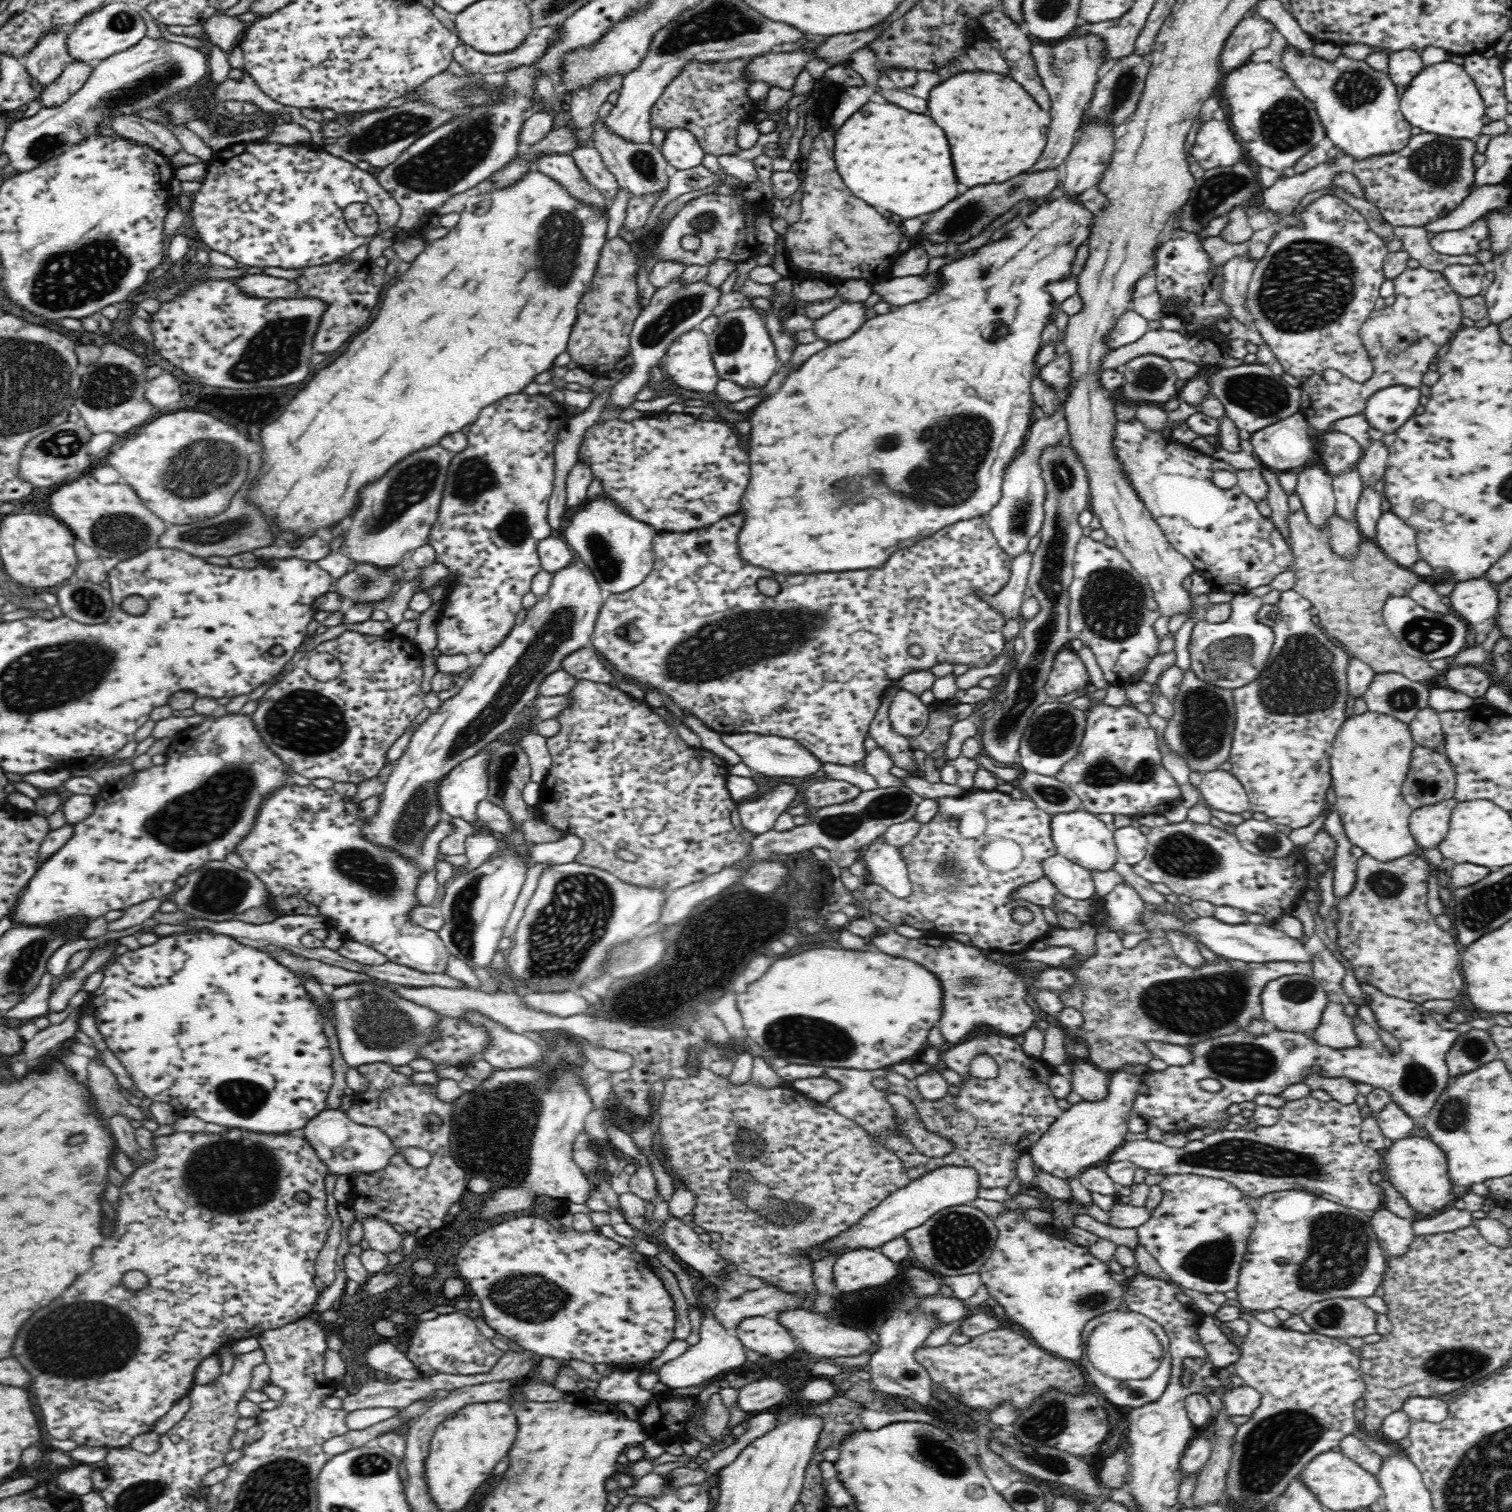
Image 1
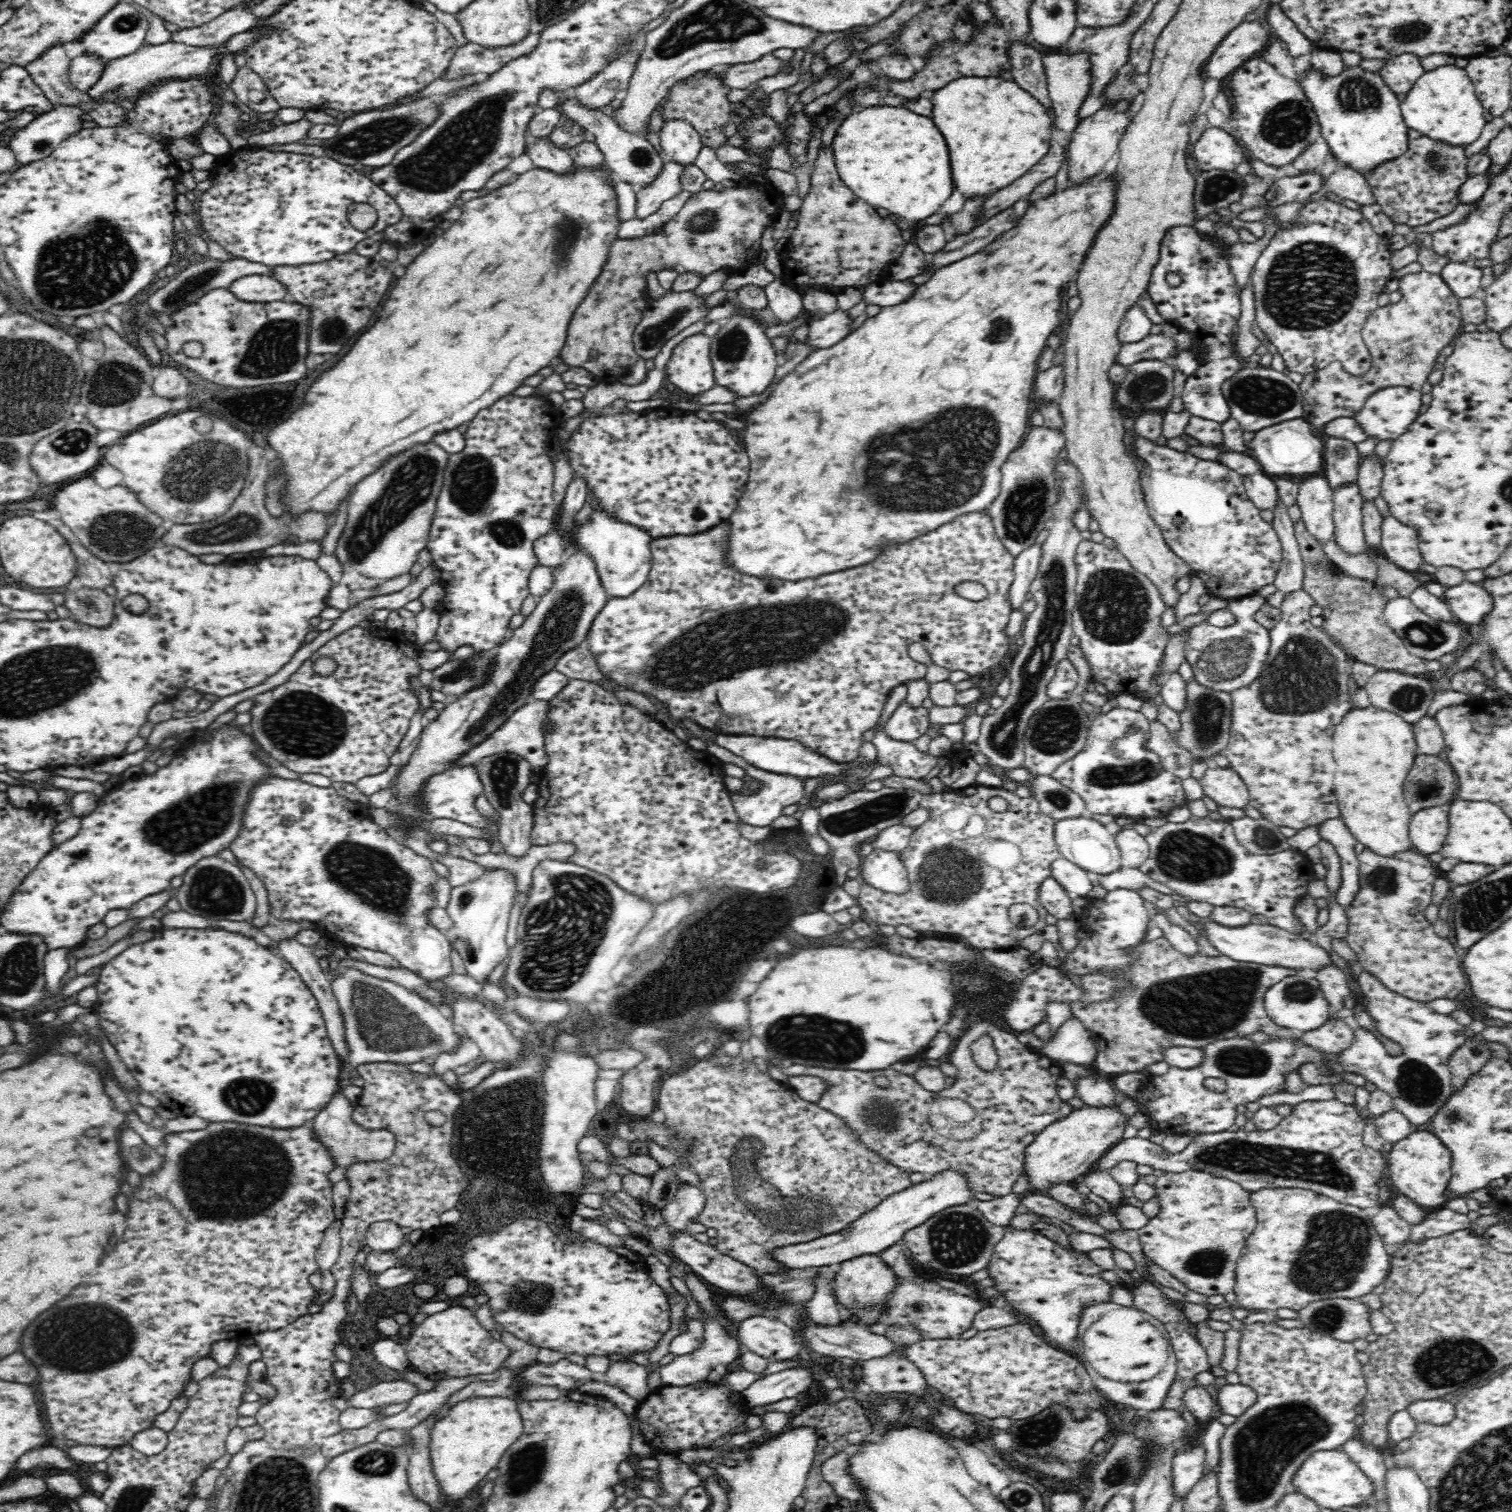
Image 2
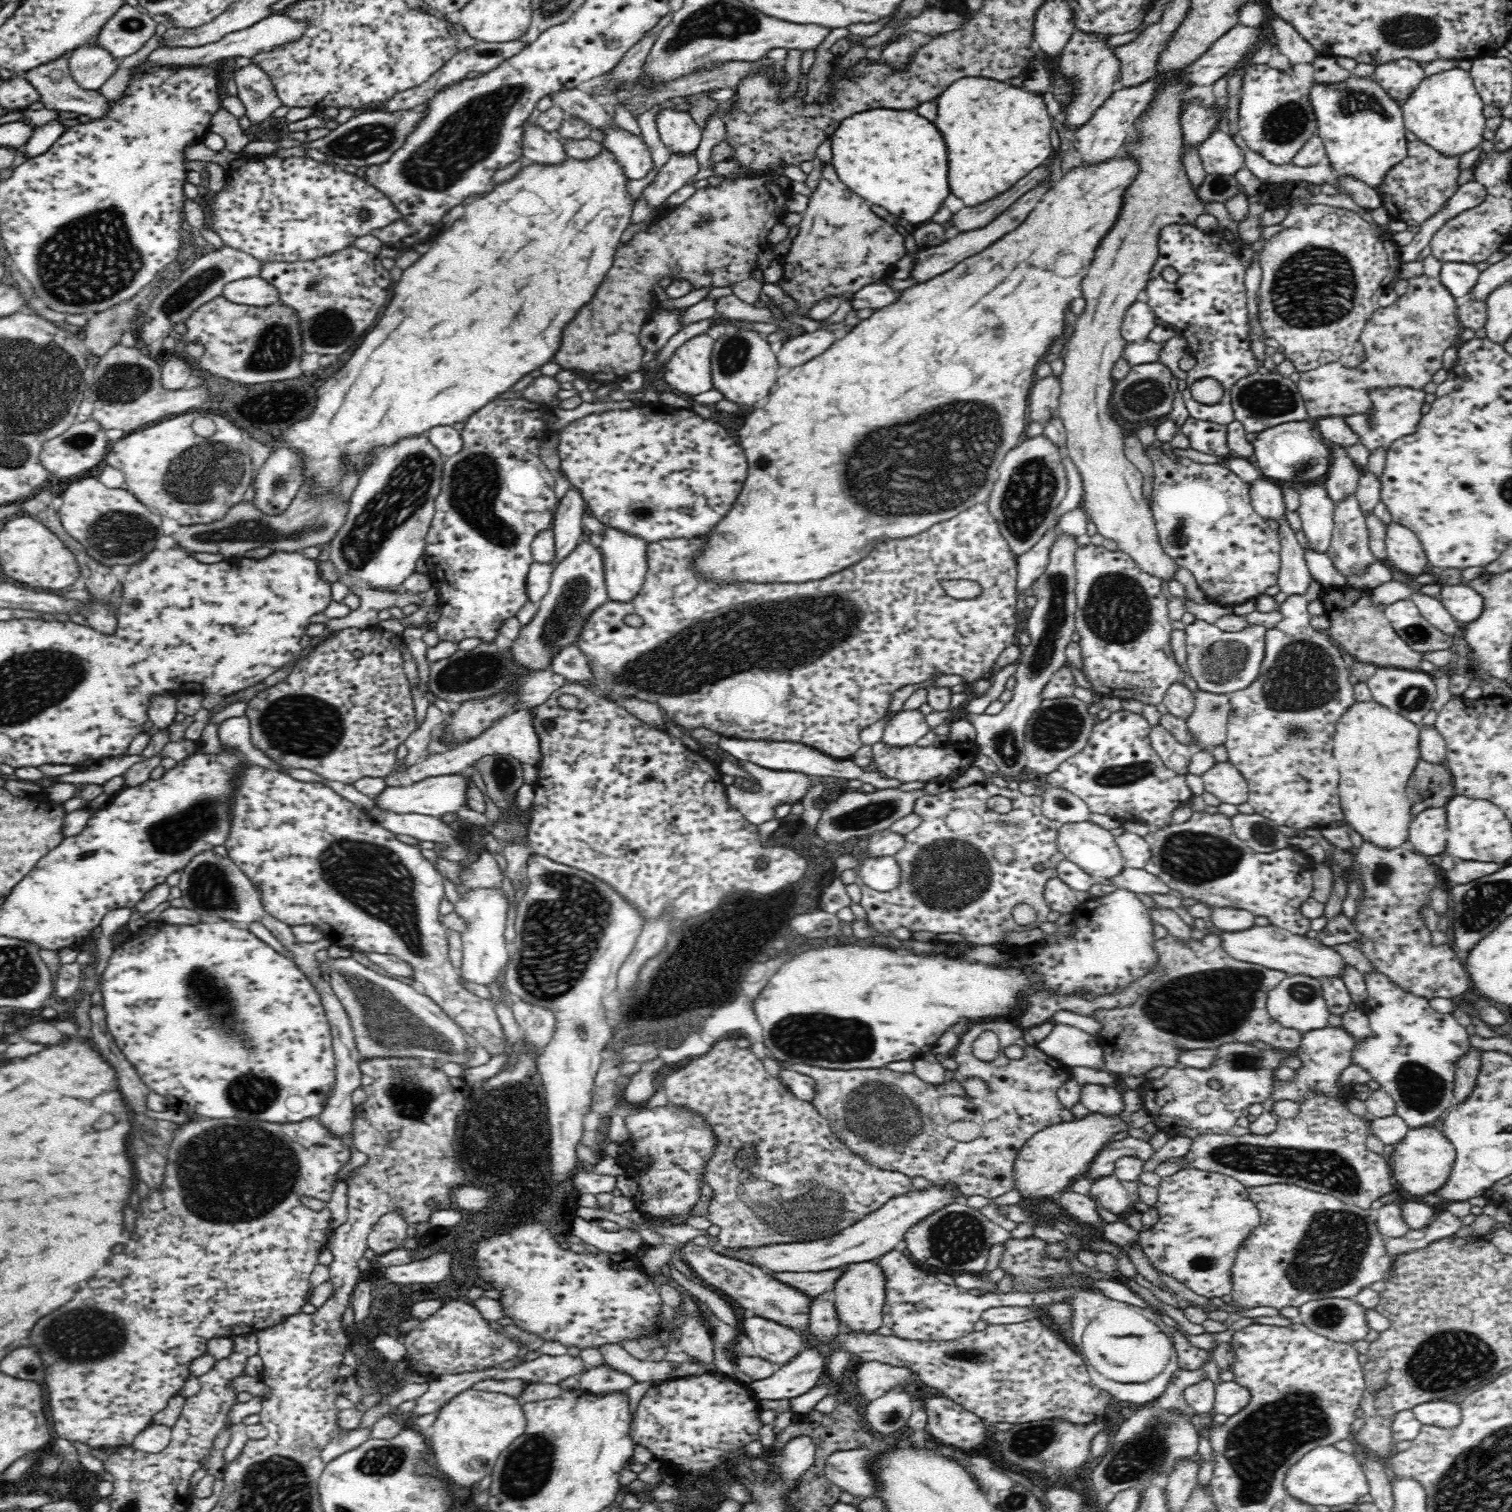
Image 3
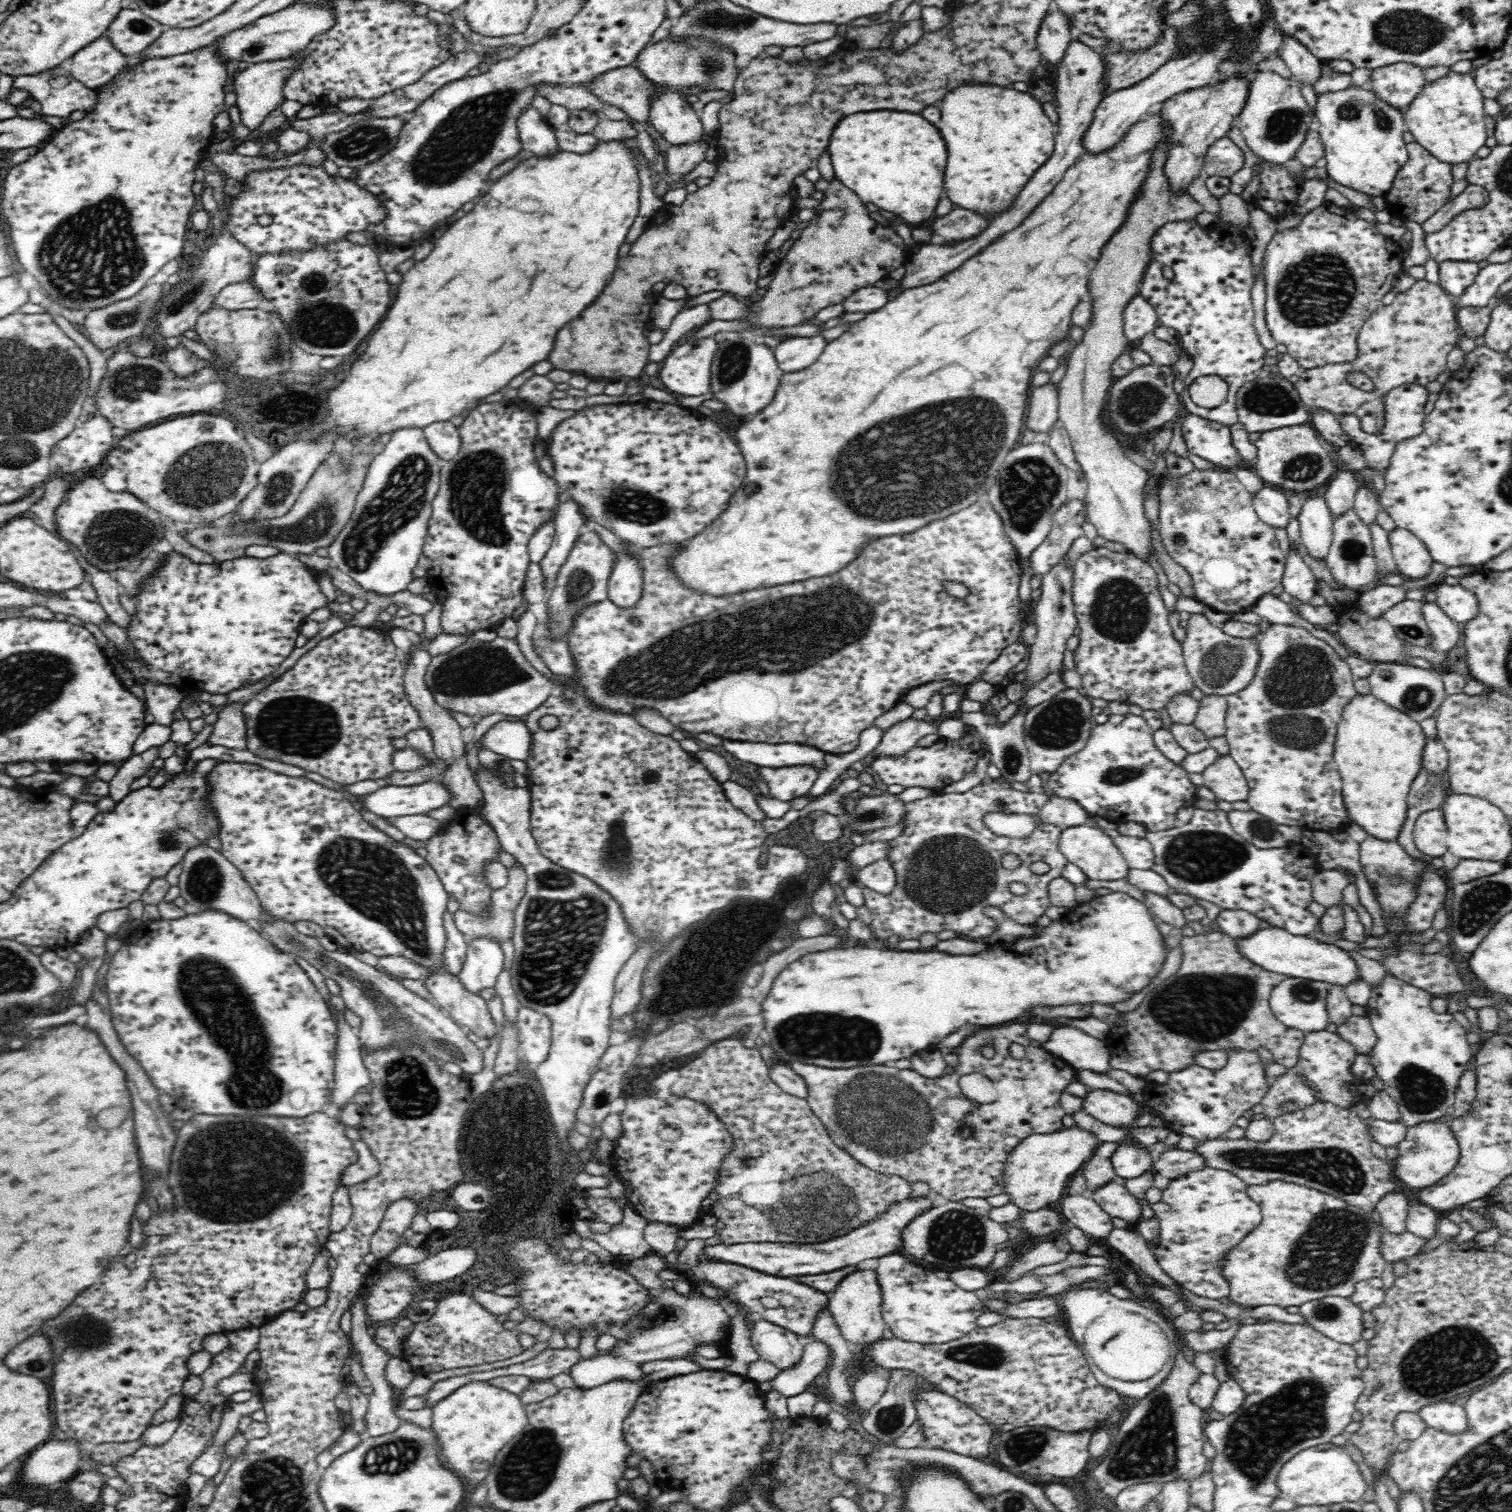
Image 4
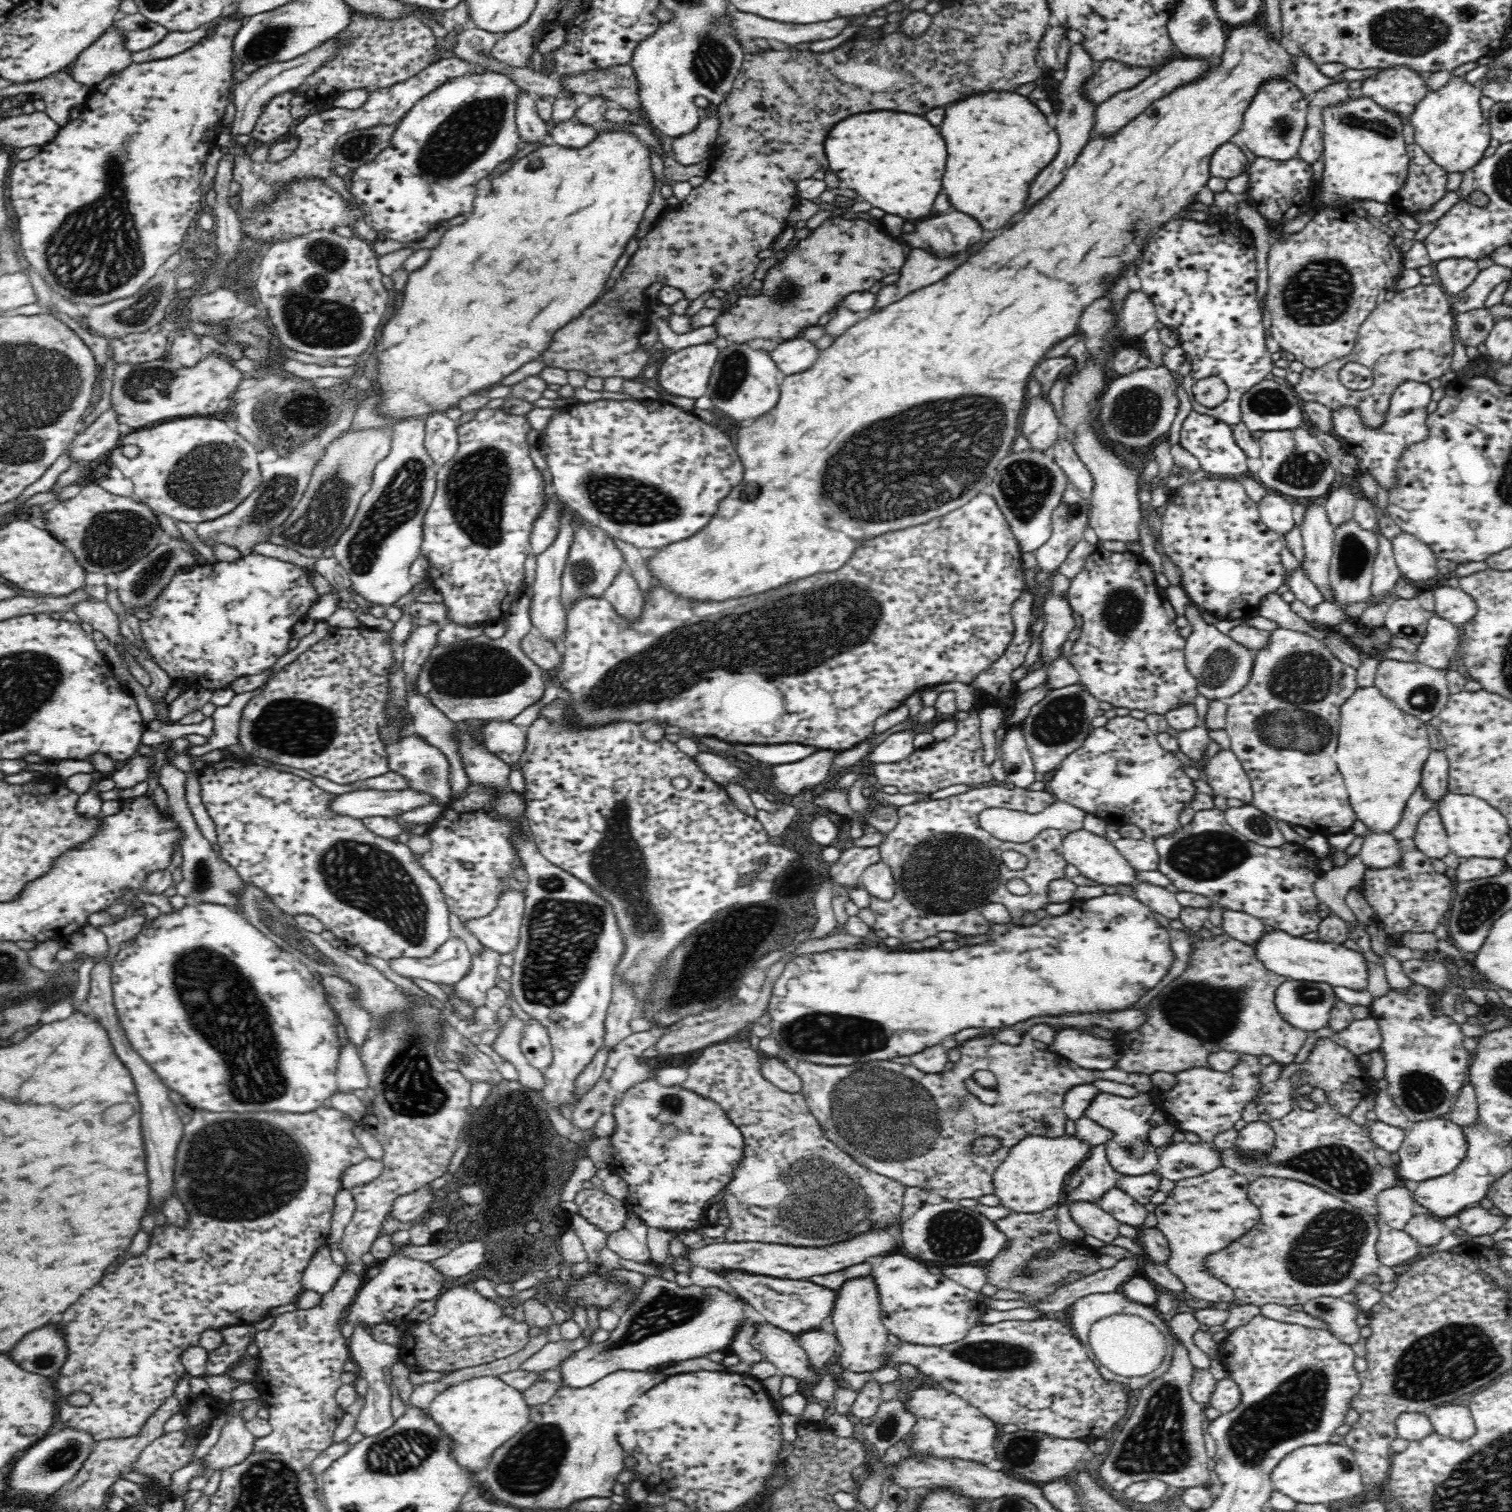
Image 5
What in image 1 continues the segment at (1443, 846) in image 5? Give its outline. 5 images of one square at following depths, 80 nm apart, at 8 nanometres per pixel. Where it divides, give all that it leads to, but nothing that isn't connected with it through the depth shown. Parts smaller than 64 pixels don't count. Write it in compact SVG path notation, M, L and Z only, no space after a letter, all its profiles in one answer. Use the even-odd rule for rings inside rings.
M1448 799L1433 805L1422 806L1410 816L1409 829L1419 851L1436 848L1449 829L1457 800Z

